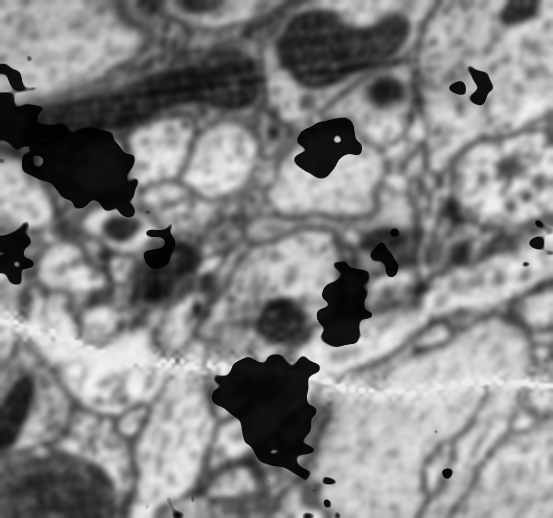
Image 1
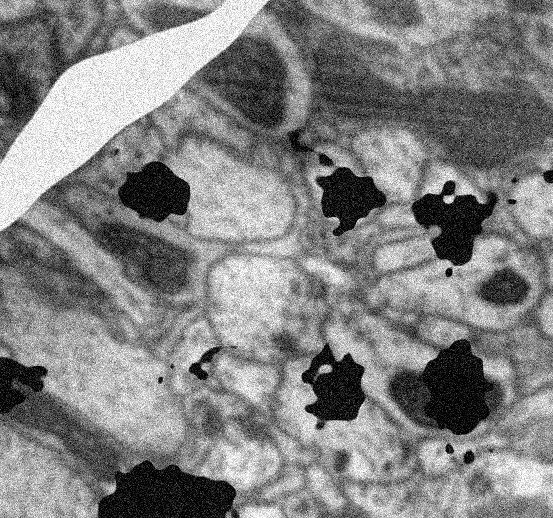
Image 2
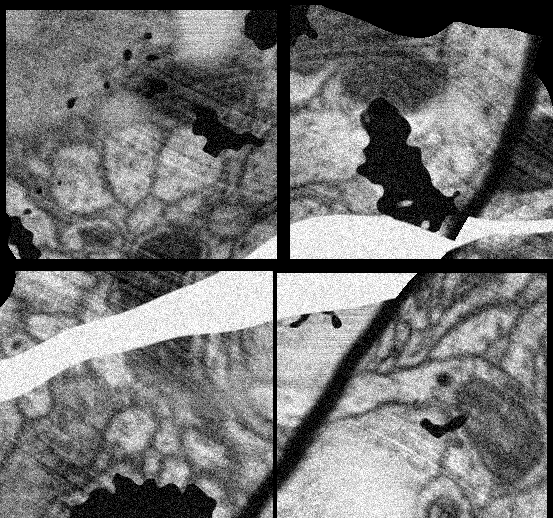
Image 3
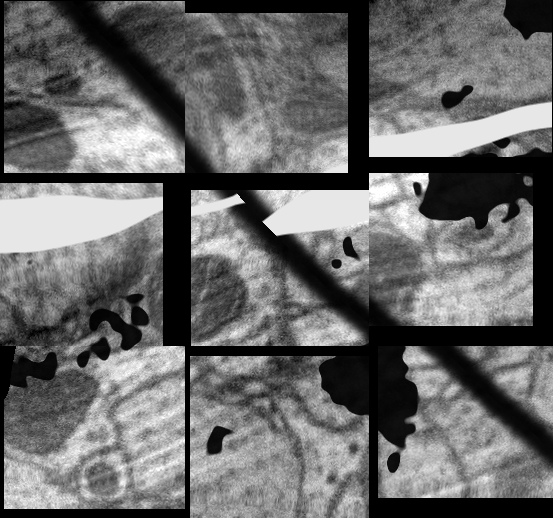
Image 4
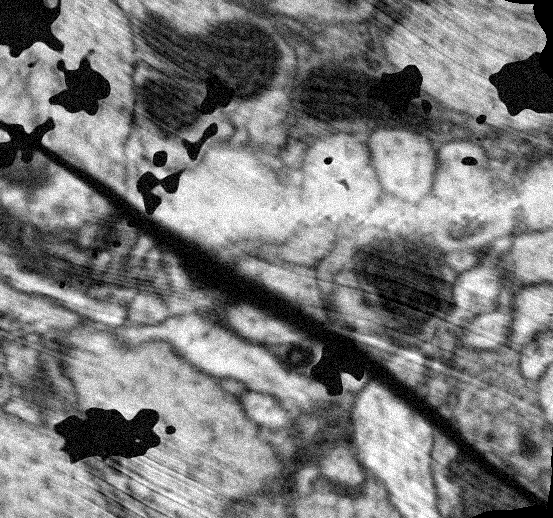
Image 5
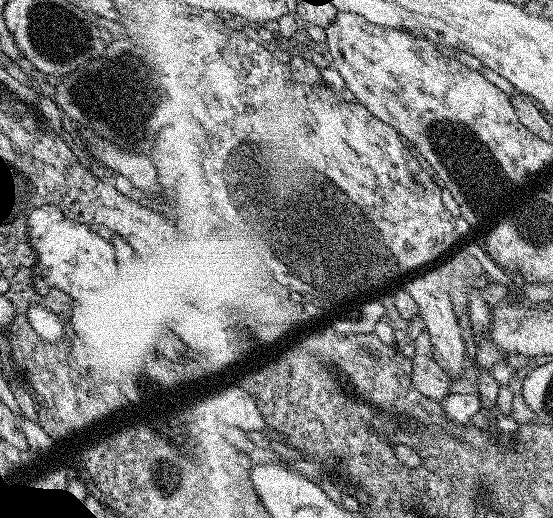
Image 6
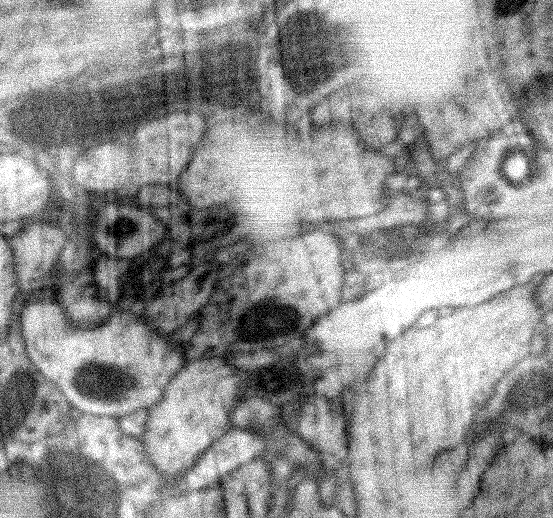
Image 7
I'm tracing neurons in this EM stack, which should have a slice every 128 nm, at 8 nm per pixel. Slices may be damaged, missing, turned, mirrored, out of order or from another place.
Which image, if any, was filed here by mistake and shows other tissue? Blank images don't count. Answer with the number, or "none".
6

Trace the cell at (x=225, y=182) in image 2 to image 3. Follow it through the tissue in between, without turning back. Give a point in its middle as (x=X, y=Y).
(x=317, y=146)

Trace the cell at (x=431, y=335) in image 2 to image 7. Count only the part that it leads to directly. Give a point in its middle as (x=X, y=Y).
(x=89, y=312)

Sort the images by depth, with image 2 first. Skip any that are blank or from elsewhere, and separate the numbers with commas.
2, 7, 1, 5, 3, 4

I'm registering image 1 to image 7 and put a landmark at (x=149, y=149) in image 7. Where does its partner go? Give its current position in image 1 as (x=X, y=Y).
(x=156, y=146)

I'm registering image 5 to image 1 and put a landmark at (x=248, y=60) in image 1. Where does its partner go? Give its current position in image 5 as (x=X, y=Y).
(x=311, y=66)

